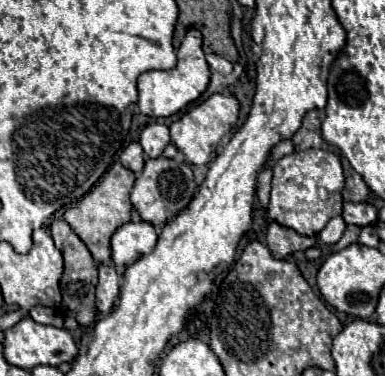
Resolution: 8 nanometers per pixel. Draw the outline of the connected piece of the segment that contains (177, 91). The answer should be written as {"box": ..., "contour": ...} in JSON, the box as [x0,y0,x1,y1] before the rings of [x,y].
{"box":[138,30,210,118],"contour":[[[188,30],[182,46],[178,48],[178,64],[172,70],[150,70],[138,76],[138,108],[146,116],[164,118],[180,112],[190,102],[198,100],[200,94],[208,88],[210,68],[202,50],[202,34],[198,30]]]}

